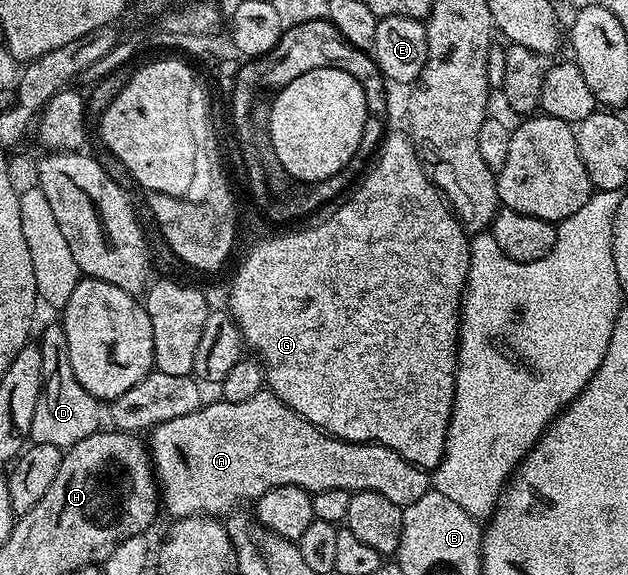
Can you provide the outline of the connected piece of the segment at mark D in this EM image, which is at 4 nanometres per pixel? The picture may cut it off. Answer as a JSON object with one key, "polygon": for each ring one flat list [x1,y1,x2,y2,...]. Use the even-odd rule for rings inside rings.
{"polygon":[[63,324,46,326,40,333,38,344,42,351,42,387,38,395,38,407,34,407,34,419,30,423,28,436,35,443,50,443,63,451,74,443,82,443,82,439,94,435,101,428,102,405,90,395,90,391,86,391,86,387,82,387,82,383,78,383,70,367]]}

